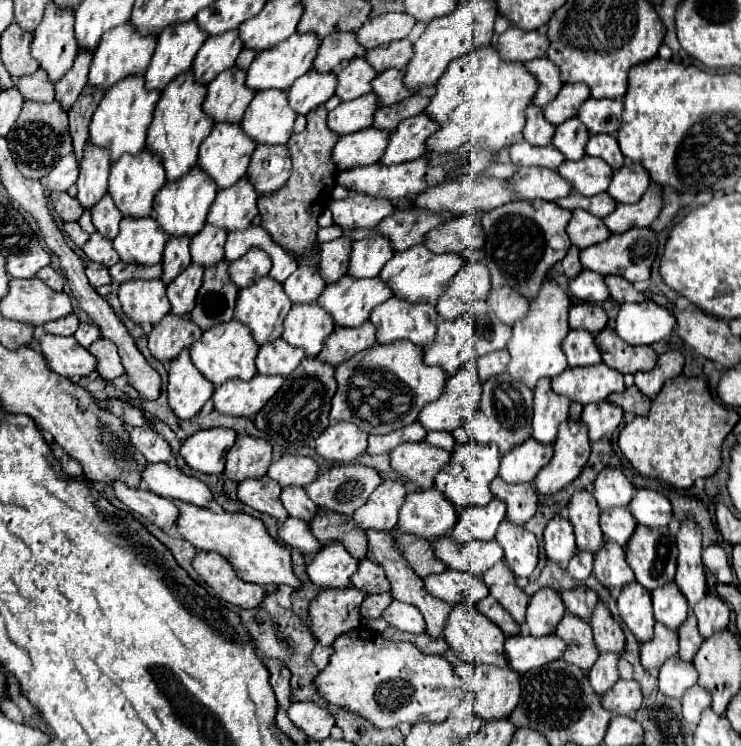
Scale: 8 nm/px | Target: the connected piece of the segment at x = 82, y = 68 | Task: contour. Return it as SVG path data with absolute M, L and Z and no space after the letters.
M79 52L77 58L75 58L73 68L55 84L55 100L65 110L69 110L73 106L73 102L77 100L77 96L85 88L89 66L91 66L91 54L81 54Z

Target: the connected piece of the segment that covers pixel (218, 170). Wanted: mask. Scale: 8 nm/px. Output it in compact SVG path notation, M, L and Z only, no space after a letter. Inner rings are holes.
M215 124L199 148L197 166L215 182L217 190L225 190L245 176L253 150L253 142L241 134L239 124Z

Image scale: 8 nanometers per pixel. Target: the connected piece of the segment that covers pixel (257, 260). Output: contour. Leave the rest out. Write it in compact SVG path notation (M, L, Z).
M249 250L245 256L241 256L235 262L229 262L229 276L231 282L243 290L251 284L255 284L259 278L267 276L271 270L271 260L263 250Z

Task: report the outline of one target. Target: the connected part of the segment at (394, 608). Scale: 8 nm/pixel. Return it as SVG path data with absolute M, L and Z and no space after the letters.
M393 600L381 616L389 626L395 626L401 632L409 632L409 634L421 634L425 632L425 622L421 612L415 606L407 606L403 602Z

